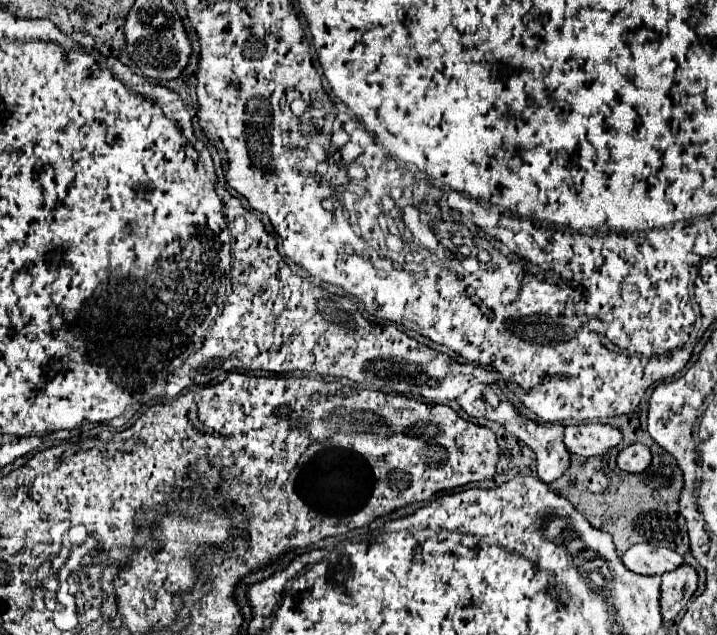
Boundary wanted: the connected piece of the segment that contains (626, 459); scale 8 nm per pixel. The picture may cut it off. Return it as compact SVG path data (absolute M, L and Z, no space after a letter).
M642 443L630 445L618 455L618 467L626 473L642 473L652 463L652 453Z

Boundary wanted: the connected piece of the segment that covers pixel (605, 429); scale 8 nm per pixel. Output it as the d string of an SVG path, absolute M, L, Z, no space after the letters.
M582 423L570 425L564 433L564 443L570 453L582 457L604 455L618 443L622 443L622 433L612 425L602 423Z

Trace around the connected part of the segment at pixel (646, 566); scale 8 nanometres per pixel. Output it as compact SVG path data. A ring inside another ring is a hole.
M646 543L630 547L624 553L622 563L628 567L628 571L638 575L662 575L666 571L674 571L678 565L684 563L684 559L676 551Z

